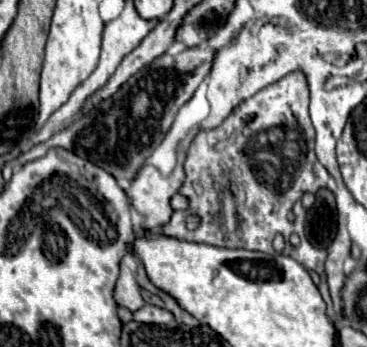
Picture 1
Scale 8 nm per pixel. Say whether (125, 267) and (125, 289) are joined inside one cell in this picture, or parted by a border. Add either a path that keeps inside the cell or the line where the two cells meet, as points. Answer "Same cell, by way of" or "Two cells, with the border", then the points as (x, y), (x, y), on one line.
Same cell, by way of (127, 278)

